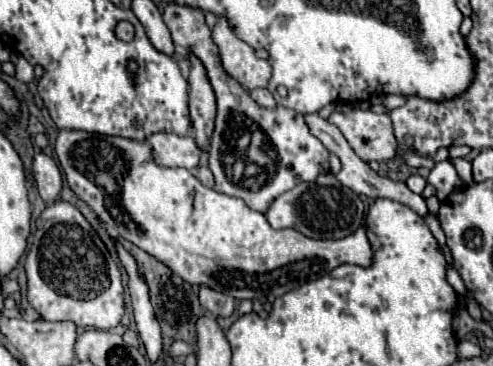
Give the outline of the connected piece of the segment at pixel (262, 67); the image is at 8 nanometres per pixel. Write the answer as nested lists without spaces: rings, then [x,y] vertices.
[[[218,17],[212,29],[212,39],[220,47],[222,65],[230,77],[240,81],[240,85],[244,85],[246,89],[268,85],[272,77],[270,63],[258,59],[256,51],[240,37],[236,37],[226,17]]]

